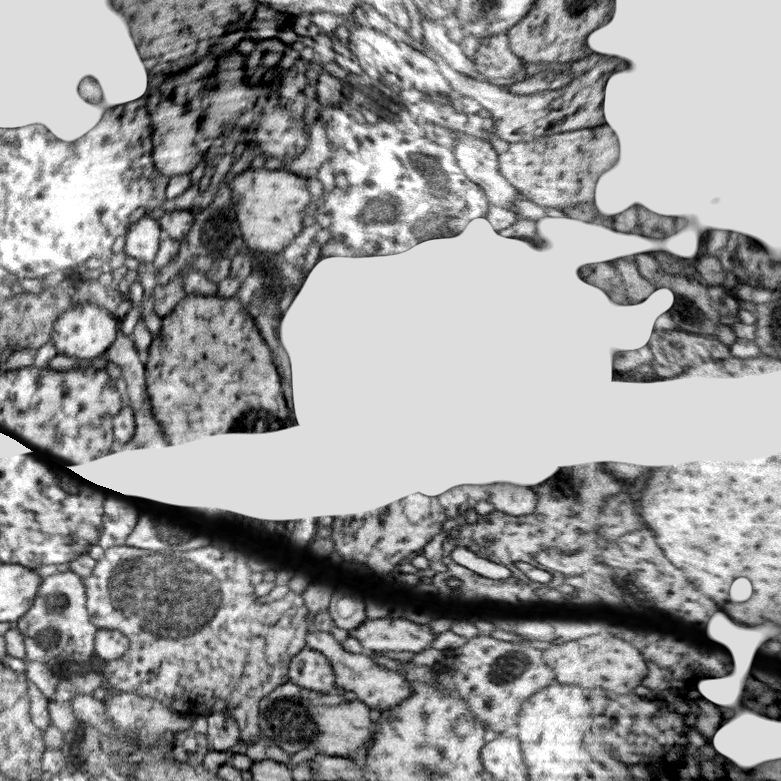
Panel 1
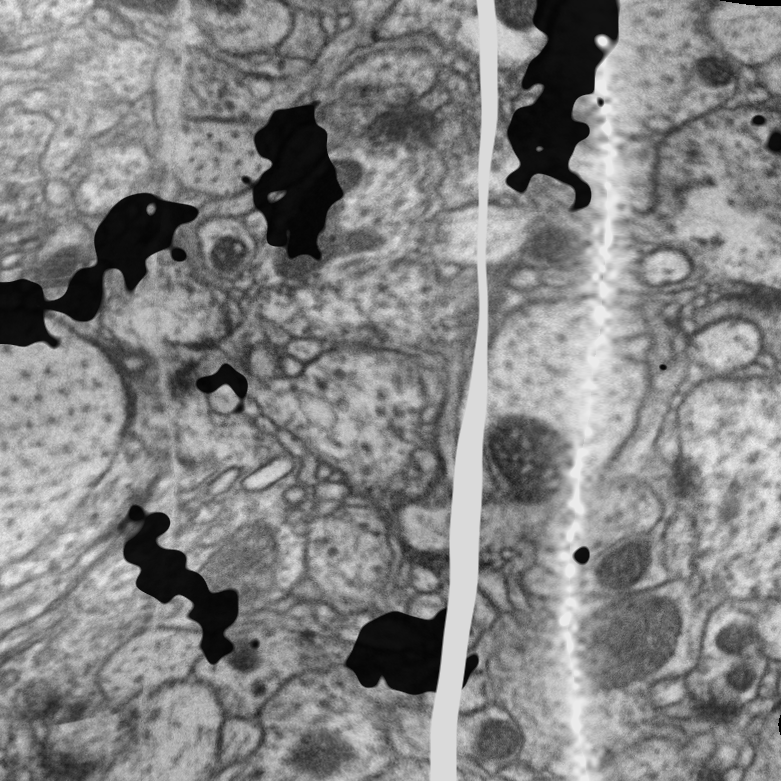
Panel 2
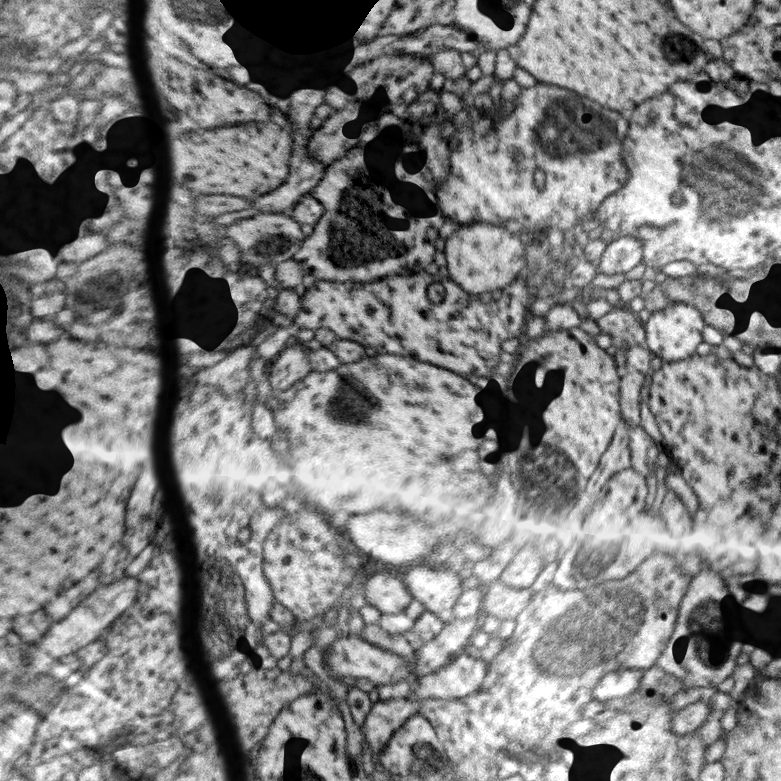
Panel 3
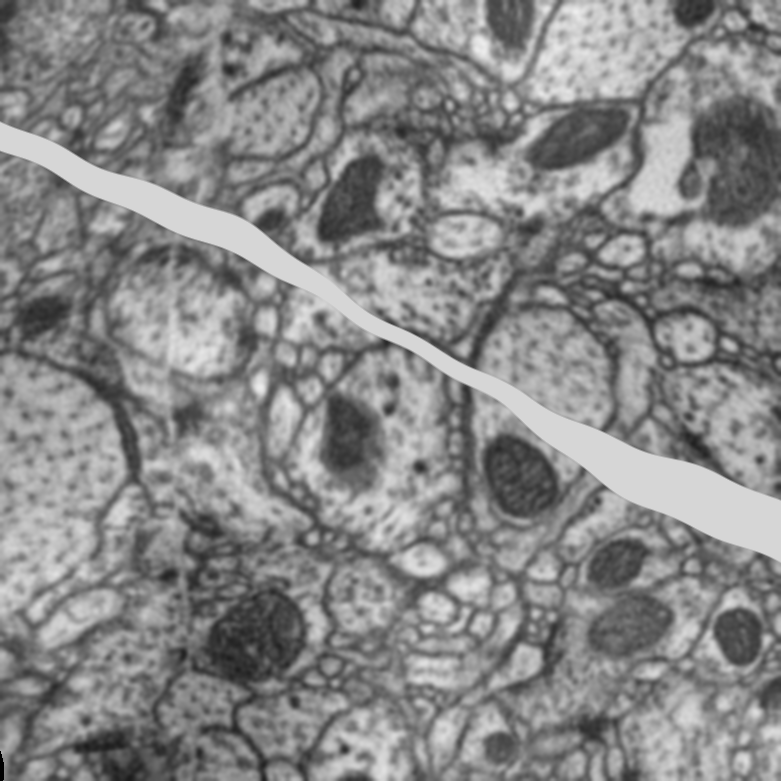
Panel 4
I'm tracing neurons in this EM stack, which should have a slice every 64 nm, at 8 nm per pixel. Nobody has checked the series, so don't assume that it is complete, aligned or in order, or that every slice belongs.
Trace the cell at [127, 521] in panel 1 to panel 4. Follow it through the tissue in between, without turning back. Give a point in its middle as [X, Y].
[673, 527]

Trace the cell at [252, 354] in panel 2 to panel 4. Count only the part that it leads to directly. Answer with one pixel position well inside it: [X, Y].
[283, 417]

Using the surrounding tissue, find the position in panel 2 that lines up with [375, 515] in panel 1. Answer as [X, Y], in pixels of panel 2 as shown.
[367, 422]

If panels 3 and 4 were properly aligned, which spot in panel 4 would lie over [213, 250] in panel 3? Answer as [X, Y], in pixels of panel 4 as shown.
[204, 260]

